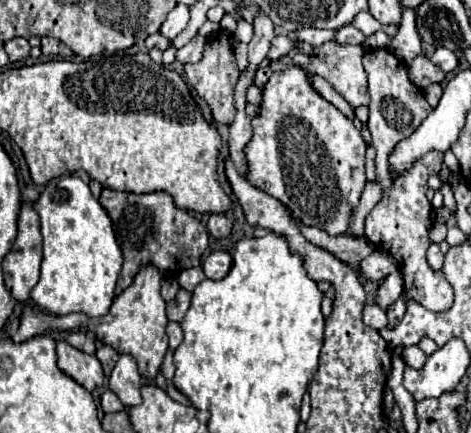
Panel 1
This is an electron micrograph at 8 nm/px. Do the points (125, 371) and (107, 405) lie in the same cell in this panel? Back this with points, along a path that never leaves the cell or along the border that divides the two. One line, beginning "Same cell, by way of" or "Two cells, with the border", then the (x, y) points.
Two cells, with the border (108, 388), (116, 393), (116, 396), (118, 396), (120, 402), (124, 404), (125, 409)

